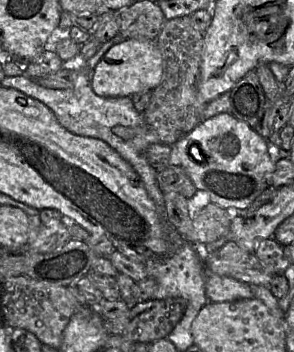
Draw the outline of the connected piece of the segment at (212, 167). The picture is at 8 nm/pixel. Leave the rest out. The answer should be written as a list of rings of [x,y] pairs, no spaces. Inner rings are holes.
[[[221,113],[209,119],[206,119],[199,123],[195,128],[193,128],[189,133],[182,136],[177,142],[172,145],[172,150],[170,153],[170,165],[182,168],[186,174],[190,177],[193,181],[196,188],[200,191],[204,191],[209,195],[210,202],[215,204],[223,209],[226,209],[229,214],[237,213],[241,210],[248,209],[253,201],[262,193],[264,192],[270,184],[270,176],[274,172],[276,168],[276,162],[272,160],[269,155],[268,147],[267,147],[267,140],[261,137],[254,128],[251,128],[247,123],[240,121],[233,117],[231,114],[228,113]],[[197,146],[202,155],[203,155],[203,162],[197,162],[193,156],[191,155],[191,147]]]

